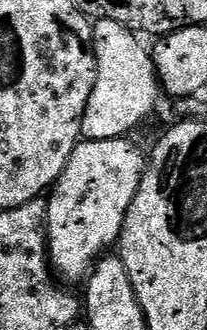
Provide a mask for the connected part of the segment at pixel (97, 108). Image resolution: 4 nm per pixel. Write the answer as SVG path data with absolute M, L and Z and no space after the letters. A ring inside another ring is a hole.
M95 19L92 27L92 51L96 57L96 83L94 92L86 104L86 112L82 120L81 135L87 140L110 140L131 135L131 130L139 122L144 122L156 110L162 99L160 78L152 63L152 55L147 49L140 47L141 39L132 31L114 20Z

